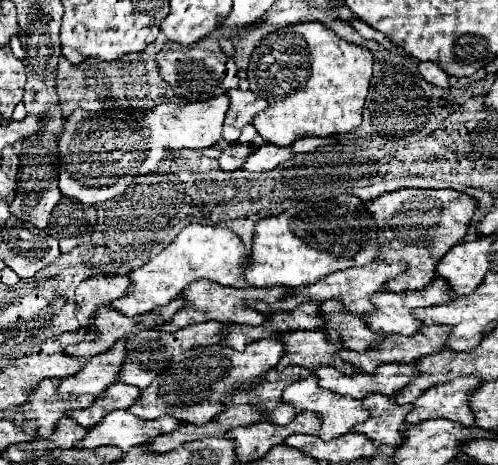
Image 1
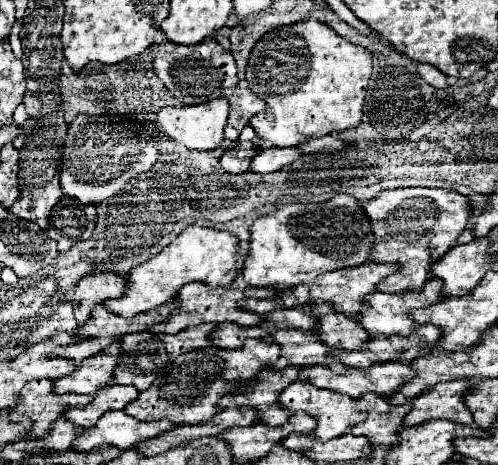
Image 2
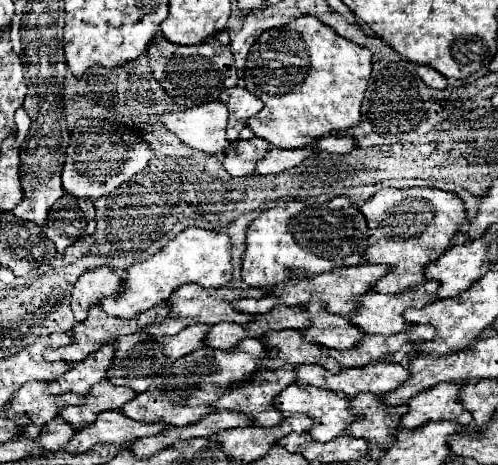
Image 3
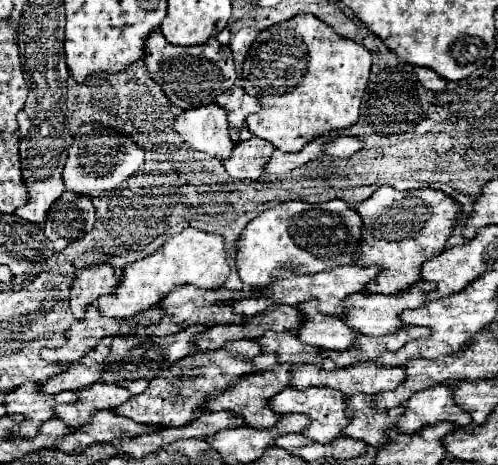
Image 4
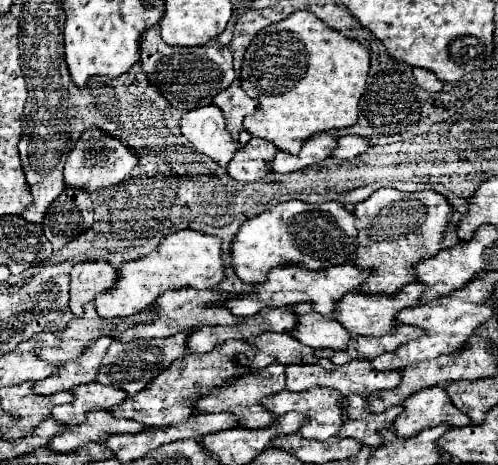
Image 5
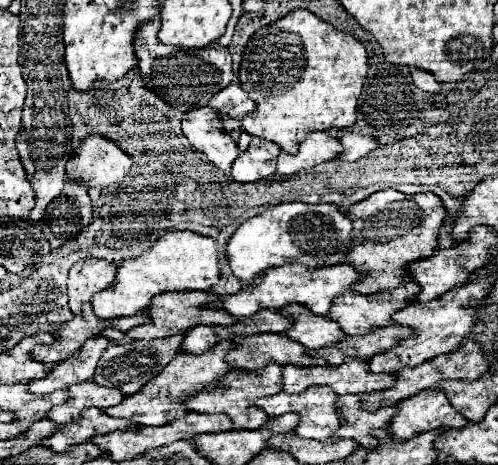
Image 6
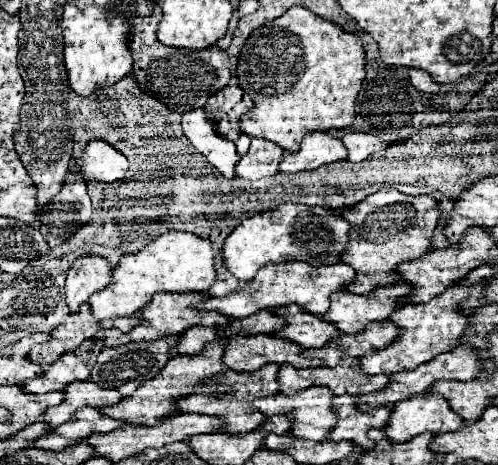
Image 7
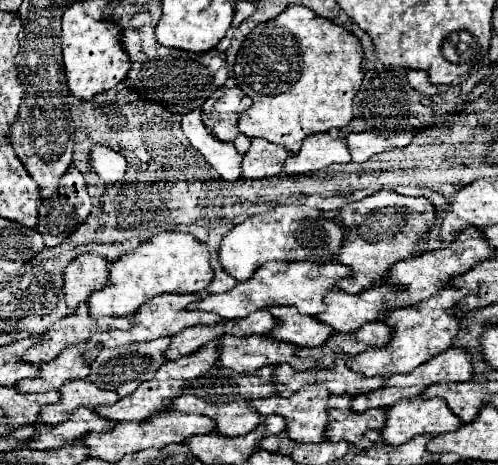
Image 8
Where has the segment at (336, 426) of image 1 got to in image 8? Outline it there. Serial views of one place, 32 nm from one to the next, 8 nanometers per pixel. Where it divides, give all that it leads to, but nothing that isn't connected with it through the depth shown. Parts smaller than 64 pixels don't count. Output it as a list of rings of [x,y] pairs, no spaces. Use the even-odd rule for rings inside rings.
[[[320,384],[316,386],[308,386],[302,388],[300,392],[284,398],[284,396],[268,396],[268,398],[256,398],[252,400],[252,408],[256,408],[256,412],[262,412],[262,416],[270,416],[270,414],[280,414],[288,420],[288,436],[292,440],[300,440],[300,442],[322,442],[326,438],[326,430],[330,426],[330,416],[328,416],[328,398],[330,392],[326,388],[320,388]]]

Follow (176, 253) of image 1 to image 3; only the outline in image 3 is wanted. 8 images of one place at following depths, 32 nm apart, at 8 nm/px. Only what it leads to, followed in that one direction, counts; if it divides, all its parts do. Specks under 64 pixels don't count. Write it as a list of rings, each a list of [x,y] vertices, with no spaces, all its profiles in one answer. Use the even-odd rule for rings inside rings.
[[[184,228],[174,240],[170,240],[158,254],[146,262],[130,266],[124,274],[122,292],[116,298],[100,300],[100,306],[108,316],[116,318],[134,318],[140,312],[150,310],[166,302],[174,290],[182,284],[194,282],[206,288],[220,288],[232,280],[232,256],[230,256],[230,236],[226,232],[204,230],[204,228]]]

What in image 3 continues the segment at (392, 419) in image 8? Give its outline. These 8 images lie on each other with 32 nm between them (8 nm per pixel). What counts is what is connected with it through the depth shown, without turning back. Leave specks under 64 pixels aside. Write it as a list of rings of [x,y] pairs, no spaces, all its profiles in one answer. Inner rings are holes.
[[[442,382],[420,392],[408,402],[410,410],[406,416],[402,416],[402,426],[412,430],[416,426],[436,420],[452,420],[462,426],[472,424],[472,414],[468,414],[462,402],[458,400],[460,388],[462,384]]]

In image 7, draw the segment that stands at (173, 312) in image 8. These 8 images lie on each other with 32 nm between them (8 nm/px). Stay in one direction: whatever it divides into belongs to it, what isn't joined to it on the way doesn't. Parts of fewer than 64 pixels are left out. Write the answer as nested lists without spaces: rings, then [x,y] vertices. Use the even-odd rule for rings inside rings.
[[[184,292],[184,294],[156,294],[152,298],[150,304],[146,304],[138,314],[138,318],[144,320],[144,324],[134,326],[130,332],[120,332],[116,328],[110,330],[98,330],[96,332],[96,340],[104,340],[106,346],[116,346],[116,344],[128,344],[128,342],[136,342],[136,340],[156,340],[168,334],[182,334],[184,330],[192,328],[192,326],[226,326],[232,324],[232,318],[222,316],[220,312],[212,312],[212,310],[198,310],[196,308],[196,292]]]

